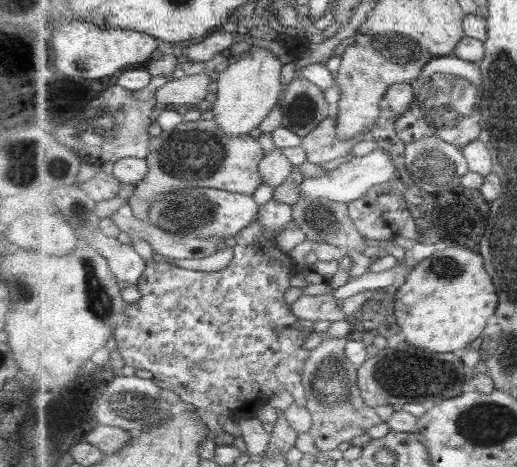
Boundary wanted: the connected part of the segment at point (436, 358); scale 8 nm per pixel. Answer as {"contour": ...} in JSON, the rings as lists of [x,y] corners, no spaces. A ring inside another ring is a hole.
{"contour":[[[404,342],[400,343],[400,347],[385,348],[377,356],[368,359],[358,373],[365,401],[375,408],[393,405],[402,407],[406,403],[419,403],[428,407],[462,396],[471,386],[468,371],[459,353],[432,353]]]}

